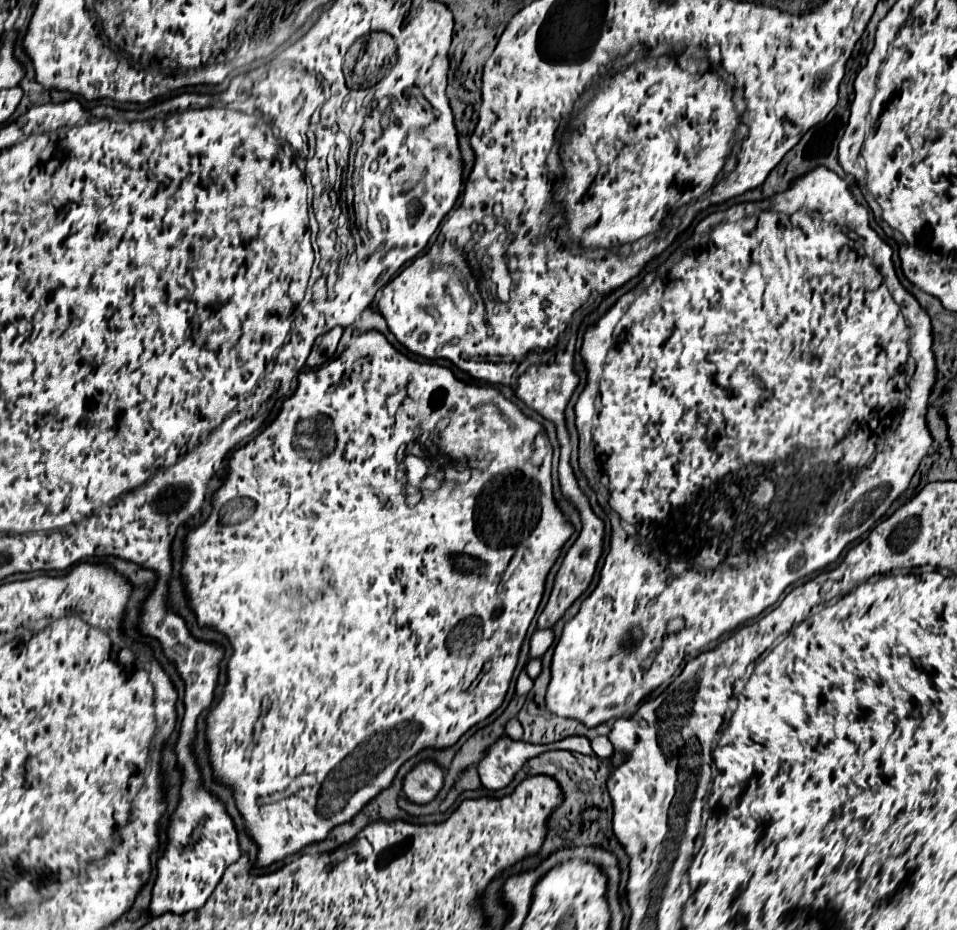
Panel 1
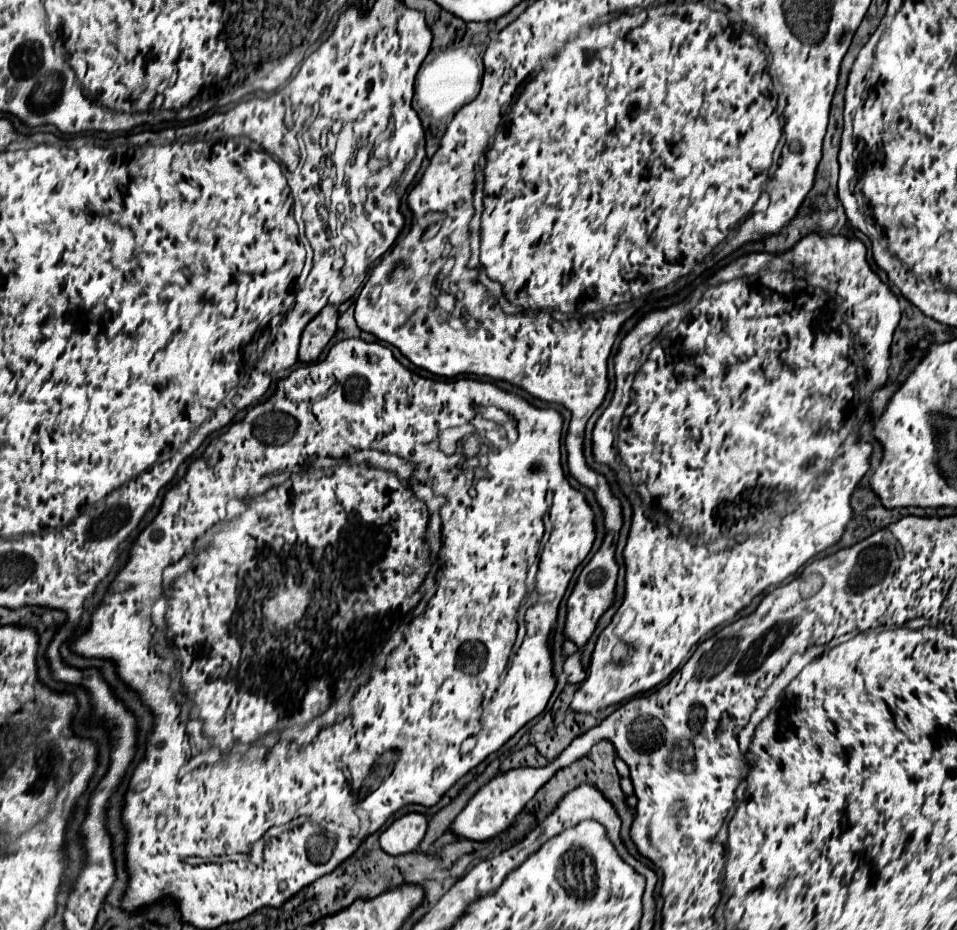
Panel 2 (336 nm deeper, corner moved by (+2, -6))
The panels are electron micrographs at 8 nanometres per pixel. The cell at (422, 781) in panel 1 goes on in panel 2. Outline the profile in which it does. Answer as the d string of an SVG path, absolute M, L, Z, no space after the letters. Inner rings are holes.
M410 812L390 824L380 836L380 848L390 856L416 852L426 834L426 816Z

